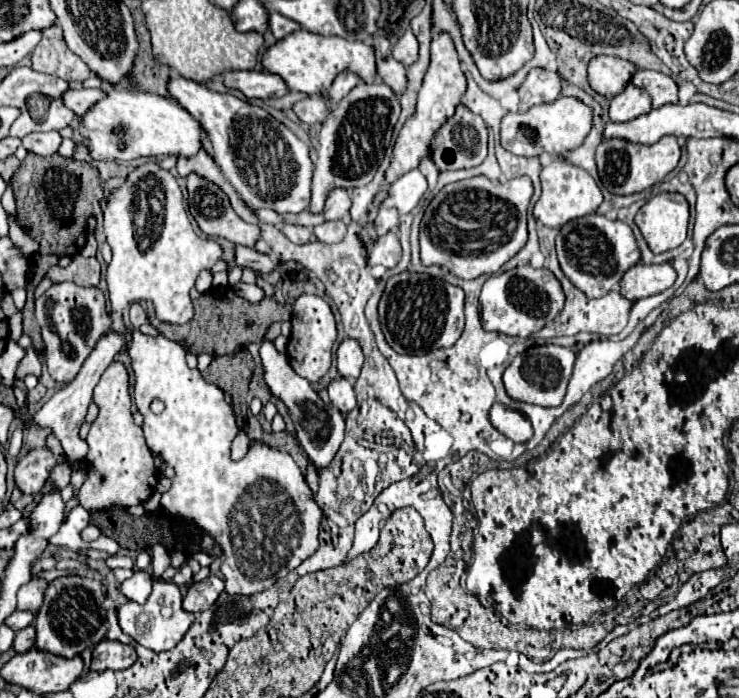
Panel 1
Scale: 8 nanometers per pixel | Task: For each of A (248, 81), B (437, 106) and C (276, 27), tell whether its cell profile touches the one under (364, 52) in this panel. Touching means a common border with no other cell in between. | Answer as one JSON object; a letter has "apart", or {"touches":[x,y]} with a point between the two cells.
{"A":{"touches":[278,75]},"B":"apart","C":{"touches":[289,33]}}

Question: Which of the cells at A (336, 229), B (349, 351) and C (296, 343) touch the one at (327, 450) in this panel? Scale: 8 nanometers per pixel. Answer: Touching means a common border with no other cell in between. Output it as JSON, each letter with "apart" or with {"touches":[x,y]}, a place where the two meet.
{"A":"apart","B":"apart","C":{"touches":[295,371]}}

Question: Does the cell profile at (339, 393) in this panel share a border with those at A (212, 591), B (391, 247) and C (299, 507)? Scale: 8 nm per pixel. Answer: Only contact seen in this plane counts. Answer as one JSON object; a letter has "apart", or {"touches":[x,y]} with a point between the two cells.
{"A":"apart","B":"apart","C":"apart"}

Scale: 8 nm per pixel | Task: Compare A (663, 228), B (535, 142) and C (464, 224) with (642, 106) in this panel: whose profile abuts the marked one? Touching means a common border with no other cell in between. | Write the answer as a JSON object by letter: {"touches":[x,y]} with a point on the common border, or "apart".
{"A":"apart","B":"apart","C":"apart"}

